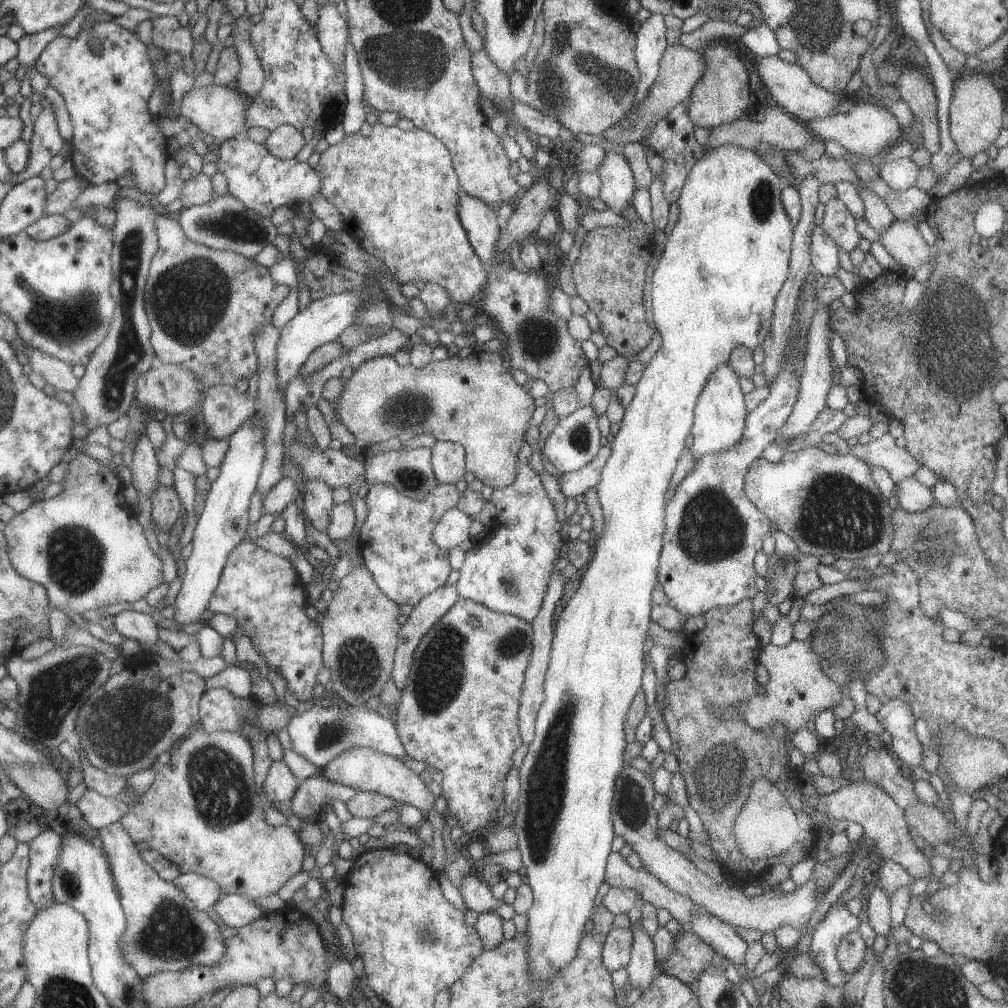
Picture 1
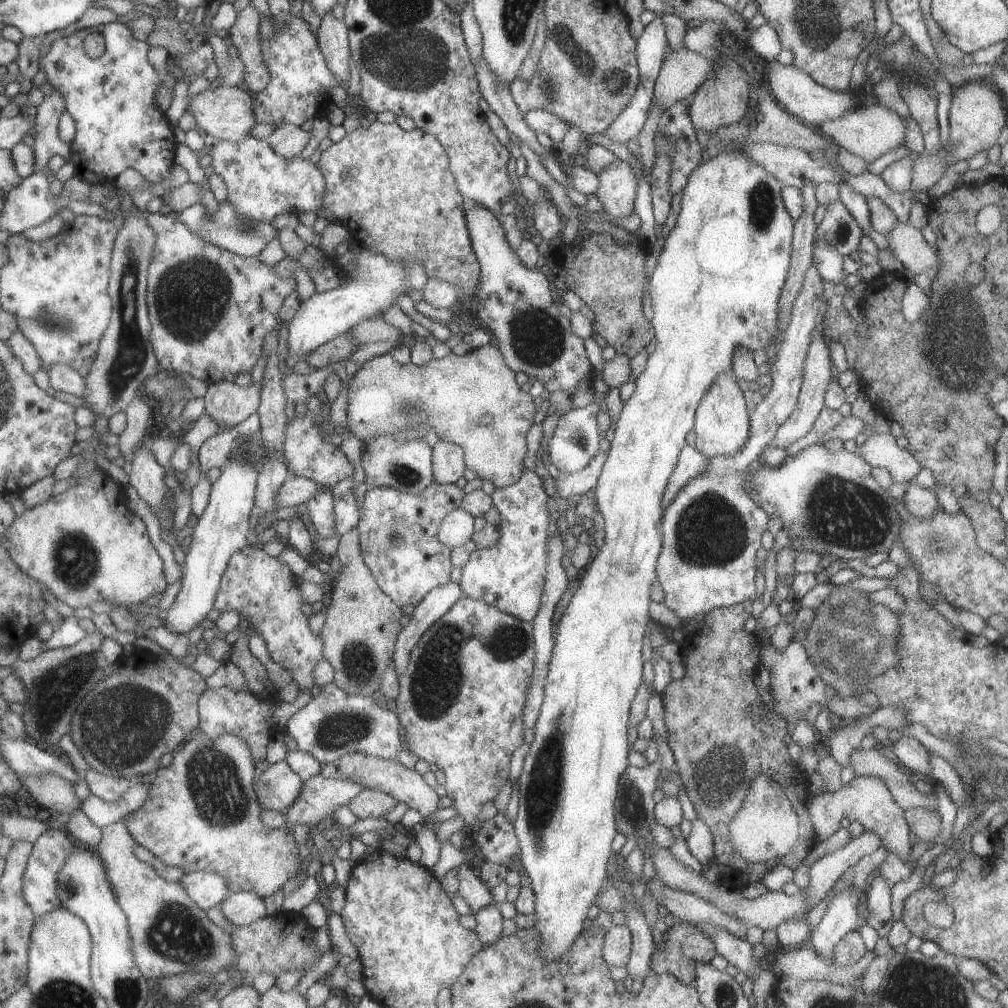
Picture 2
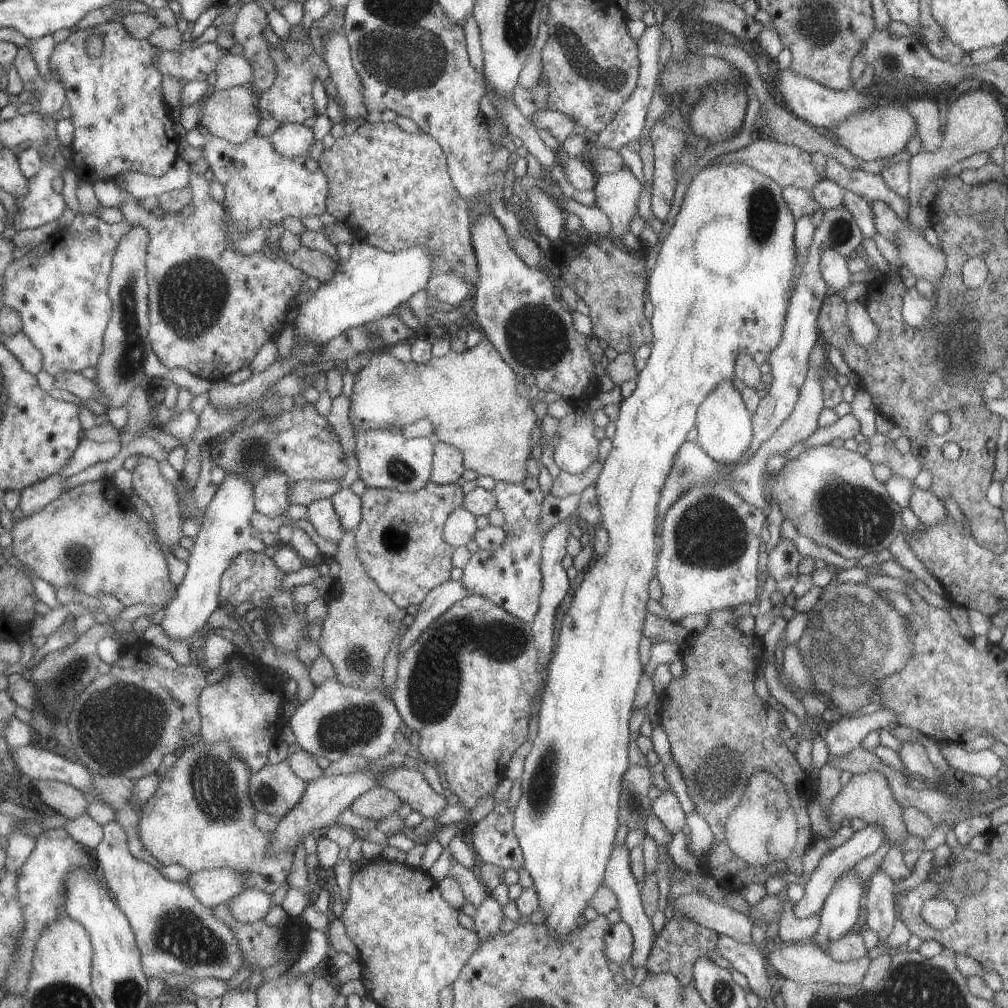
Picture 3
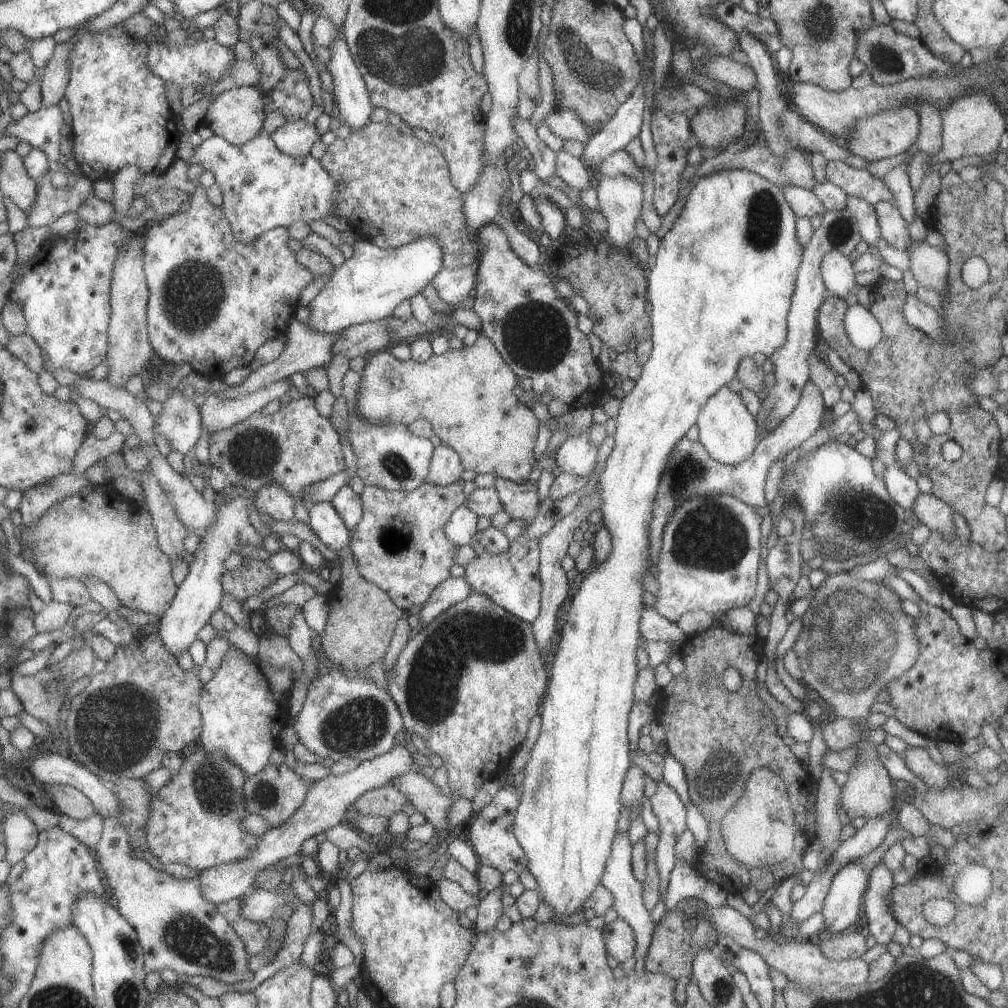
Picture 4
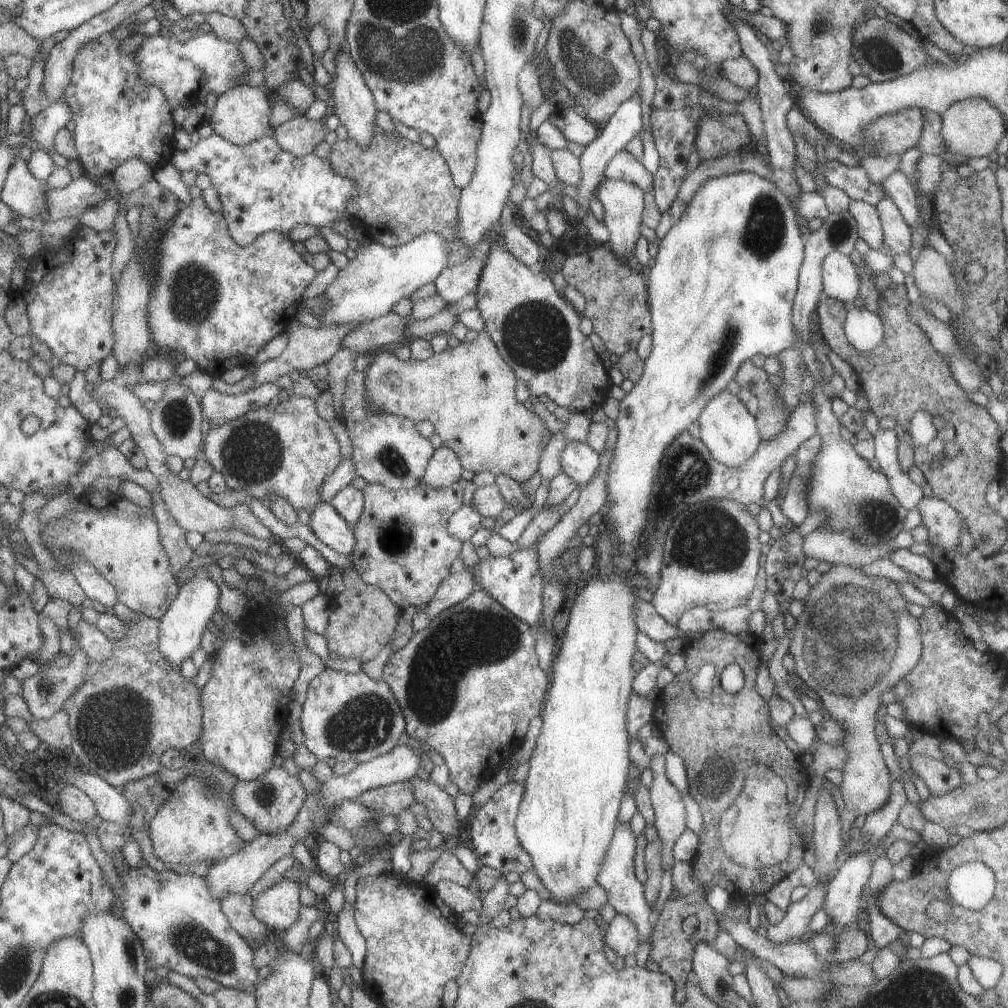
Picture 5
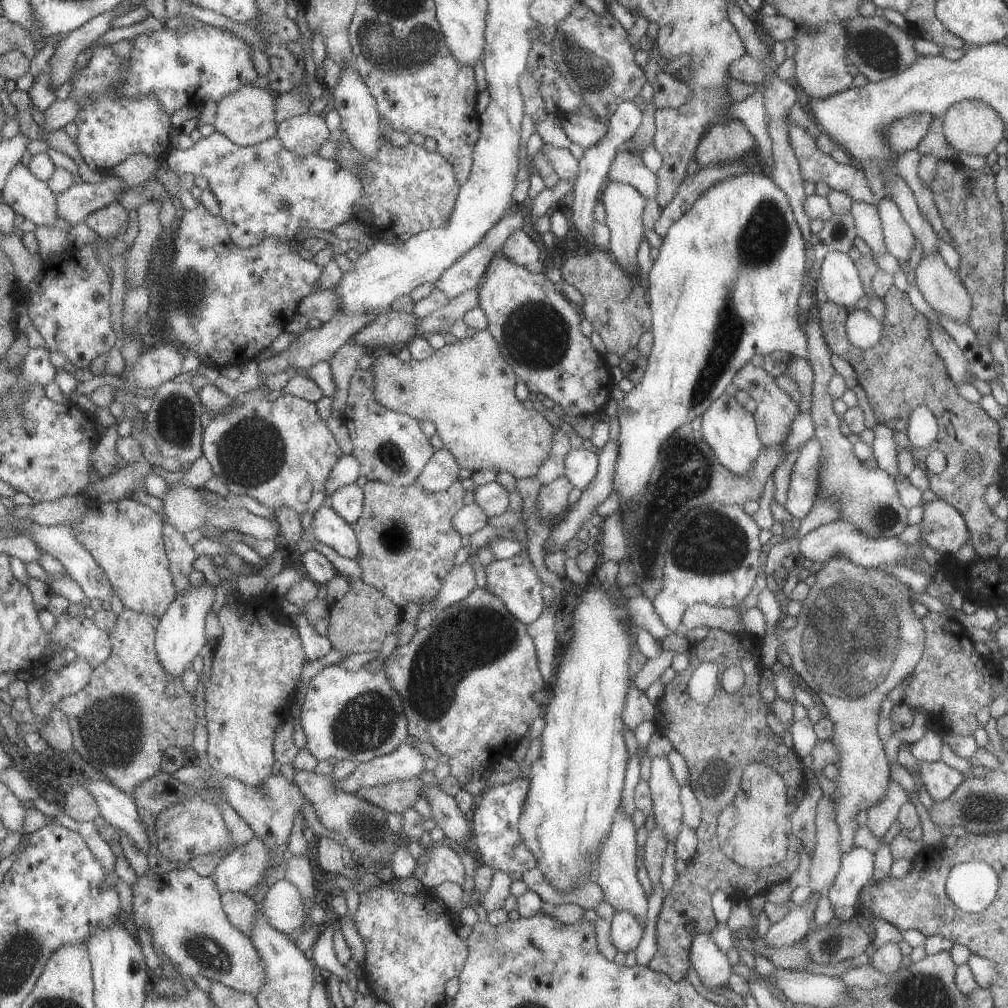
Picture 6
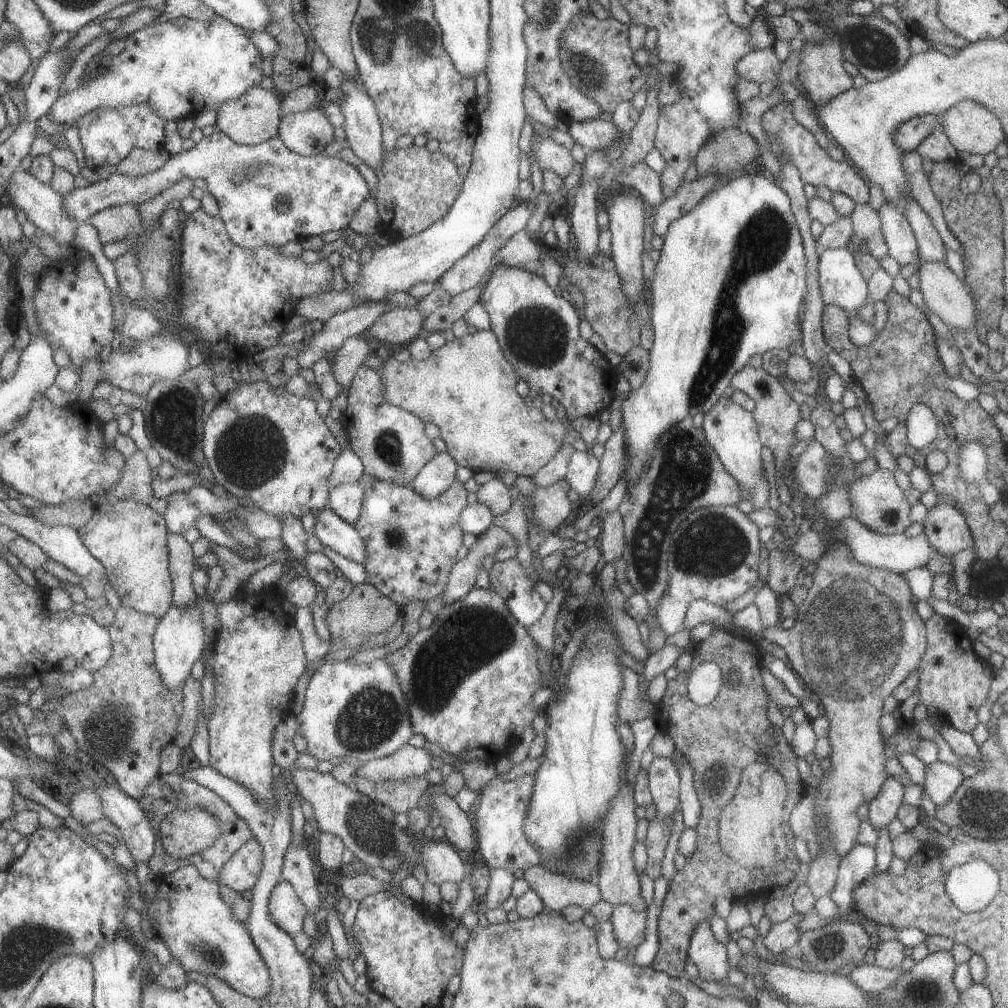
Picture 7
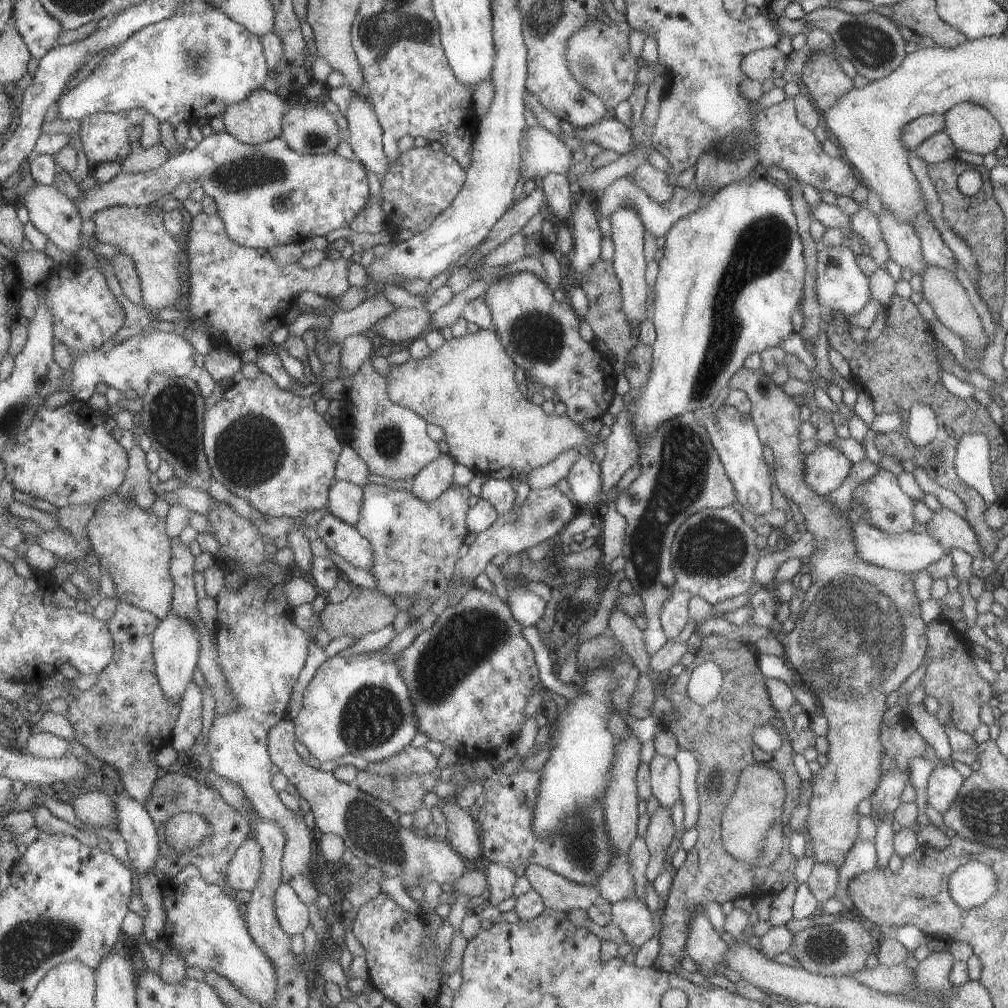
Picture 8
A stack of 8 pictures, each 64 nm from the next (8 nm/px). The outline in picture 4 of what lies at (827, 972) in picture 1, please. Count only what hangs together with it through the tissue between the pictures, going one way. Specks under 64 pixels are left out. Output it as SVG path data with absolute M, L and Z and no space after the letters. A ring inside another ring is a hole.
M860 860L846 864L834 876L821 910L824 916L822 932L830 932L834 936L858 923L868 878L869 874L864 872Z

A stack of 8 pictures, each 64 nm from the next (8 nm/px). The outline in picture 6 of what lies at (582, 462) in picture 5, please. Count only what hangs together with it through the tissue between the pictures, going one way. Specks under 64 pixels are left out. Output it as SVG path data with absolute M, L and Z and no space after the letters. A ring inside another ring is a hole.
M588 445L578 449L572 448L566 454L565 478L569 484L580 491L584 491L596 477L599 466L599 456Z

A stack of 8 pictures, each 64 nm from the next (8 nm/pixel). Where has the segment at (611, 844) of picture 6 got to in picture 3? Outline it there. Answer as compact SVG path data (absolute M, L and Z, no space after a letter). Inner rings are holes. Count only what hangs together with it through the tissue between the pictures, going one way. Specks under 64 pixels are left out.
M620 844L620 846L616 846L616 848L612 849L608 864L605 868L603 885L614 892L617 900L618 912L621 914L621 920L630 926L634 947L629 960L630 964L635 969L640 967L646 969L646 960L648 960L648 956L650 956L655 934L652 929L651 918L646 916L646 911L642 906L641 893L640 890L638 890L637 884L638 881L630 872L629 854L630 851L626 848L625 844Z

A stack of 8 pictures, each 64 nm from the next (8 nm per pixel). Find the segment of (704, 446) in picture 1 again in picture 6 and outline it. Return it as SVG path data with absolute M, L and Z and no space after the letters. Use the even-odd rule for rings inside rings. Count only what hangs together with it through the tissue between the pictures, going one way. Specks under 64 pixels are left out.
M725 392L701 416L702 429L700 432L703 440L714 452L717 462L735 476L747 476L762 452L762 444L758 439L753 414L748 413L733 396L730 397Z

